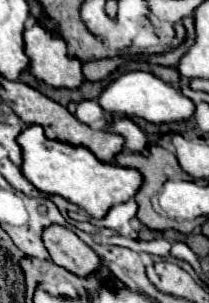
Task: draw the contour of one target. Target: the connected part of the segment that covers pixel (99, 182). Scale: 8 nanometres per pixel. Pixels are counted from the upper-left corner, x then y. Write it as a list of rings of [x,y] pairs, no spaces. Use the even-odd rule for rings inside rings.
[[[31,124],[17,136],[23,164],[21,174],[43,194],[59,194],[65,200],[83,208],[89,216],[101,218],[113,204],[125,202],[135,196],[143,178],[133,168],[101,162],[85,146],[73,146],[69,142],[51,140],[51,150],[45,150],[45,134],[39,124]]]

